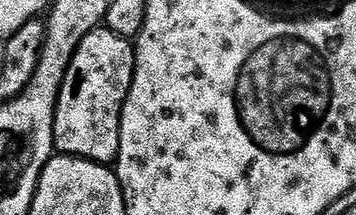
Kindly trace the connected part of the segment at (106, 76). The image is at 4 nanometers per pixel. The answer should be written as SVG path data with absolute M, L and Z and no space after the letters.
M106 26L95 27L79 36L73 53L68 58L68 68L60 82L60 91L56 94L56 110L52 112L52 139L56 142L56 151L61 155L75 155L77 159L88 159L92 163L112 165L116 162L118 141L120 140L120 110L128 96L136 60L135 46L123 39Z

